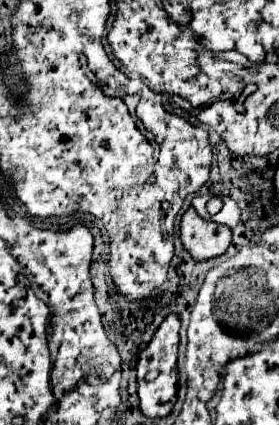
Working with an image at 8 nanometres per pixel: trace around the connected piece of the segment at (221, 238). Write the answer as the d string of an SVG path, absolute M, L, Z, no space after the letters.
M188 208L180 222L180 240L194 260L210 260L228 250L232 232L222 224L202 220L194 208Z

